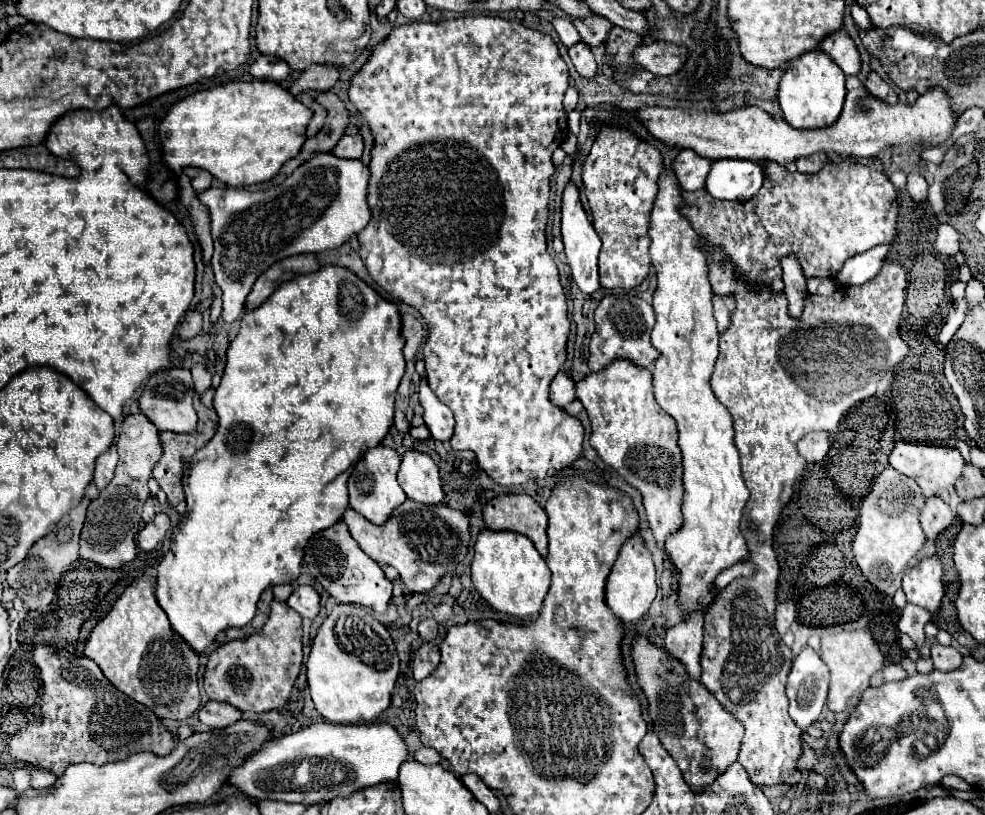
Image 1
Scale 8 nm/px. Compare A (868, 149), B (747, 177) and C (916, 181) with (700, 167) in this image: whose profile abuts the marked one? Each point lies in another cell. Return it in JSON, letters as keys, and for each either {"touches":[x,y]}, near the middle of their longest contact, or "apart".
{"A":{"touches":[696,153]},"B":{"touches":[706,174]},"C":"apart"}

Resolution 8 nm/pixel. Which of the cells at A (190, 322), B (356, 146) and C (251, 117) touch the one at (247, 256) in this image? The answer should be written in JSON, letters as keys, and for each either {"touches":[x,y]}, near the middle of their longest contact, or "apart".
{"A":"apart","B":{"touches":[344,157]},"C":{"touches":[234,186]}}

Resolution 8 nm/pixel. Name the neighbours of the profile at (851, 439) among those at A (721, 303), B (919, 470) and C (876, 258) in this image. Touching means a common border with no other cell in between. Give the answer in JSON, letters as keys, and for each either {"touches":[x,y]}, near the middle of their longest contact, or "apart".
{"A":{"touches":[731,311]},"B":{"touches":[911,442]},"C":{"touches":[865,281]}}

